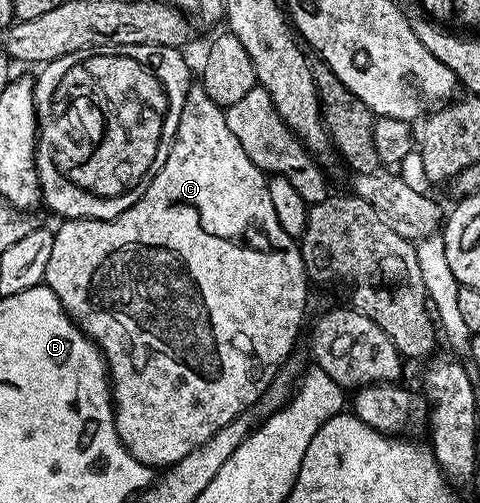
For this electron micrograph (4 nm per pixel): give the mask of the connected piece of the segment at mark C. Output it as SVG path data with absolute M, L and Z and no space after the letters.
M199 84L190 85L187 100L183 100L183 112L179 112L179 128L173 137L173 143L169 149L167 160L163 164L163 168L159 168L157 175L149 181L149 186L143 192L143 196L138 202L131 204L131 208L127 208L127 212L123 212L111 220L71 218L62 221L60 225L61 227L56 227L53 235L51 260L47 260L47 272L45 273L43 282L44 285L51 288L51 292L55 292L55 296L59 296L59 304L63 304L67 316L76 324L77 329L84 332L101 350L107 367L107 377L113 391L113 419L115 420L115 428L119 432L119 440L123 444L123 448L127 448L127 452L131 452L131 456L135 456L135 460L139 460L144 466L150 468L158 468L157 466L168 468L174 466L176 462L183 460L183 456L187 456L187 452L195 452L195 448L199 448L199 444L211 440L211 436L215 436L215 432L219 432L219 428L231 424L231 420L235 420L240 414L246 413L250 408L256 407L257 403L261 401L261 395L273 383L273 379L281 373L287 362L285 357L292 352L293 345L297 342L297 333L300 332L301 321L305 318L305 301L309 298L311 283L309 277L305 274L305 265L303 264L300 245L291 236L287 236L287 232L283 232L283 228L279 228L279 220L275 217L275 208L271 205L271 192L269 191L265 171L261 170L251 161L247 156L247 152L243 152L243 144L239 144L239 140L235 140L235 135L231 132L231 128L227 128L227 120L225 119L223 107L215 104L215 100L211 100L211 96L205 94L203 87Z

